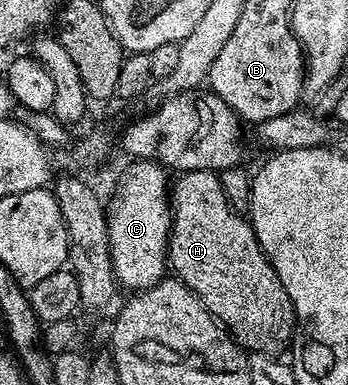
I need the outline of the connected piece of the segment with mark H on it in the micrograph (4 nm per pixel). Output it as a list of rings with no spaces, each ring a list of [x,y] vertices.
[[[184,171],[176,179],[179,180],[174,180],[171,203],[170,270],[199,298],[210,315],[230,331],[231,338],[244,351],[282,356],[282,351],[292,346],[295,334],[293,301],[289,301],[281,277],[277,277],[269,257],[265,257],[250,222],[231,208],[216,172]]]

